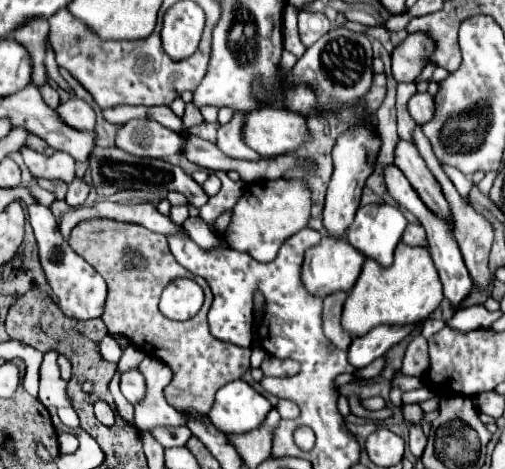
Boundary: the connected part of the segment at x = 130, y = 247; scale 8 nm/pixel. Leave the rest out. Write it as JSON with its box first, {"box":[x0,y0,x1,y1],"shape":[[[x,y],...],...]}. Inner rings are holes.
{"box":[68,219,250,413],"shape":[[[108,219],[84,221],[72,229],[68,243],[108,283],[108,301],[102,317],[108,331],[128,337],[146,355],[162,359],[174,371],[172,383],[164,389],[164,395],[172,407],[208,413],[214,405],[216,391],[226,383],[240,379],[250,367],[250,349],[236,347],[210,335],[206,315],[212,305],[212,291],[208,283],[186,271],[174,259],[164,235],[152,233],[140,225]],[[178,277],[194,279],[206,293],[202,309],[184,323],[170,321],[158,309],[162,289]]]}

